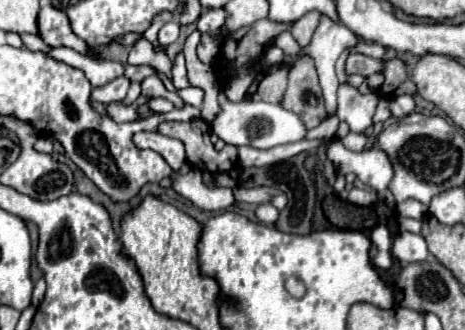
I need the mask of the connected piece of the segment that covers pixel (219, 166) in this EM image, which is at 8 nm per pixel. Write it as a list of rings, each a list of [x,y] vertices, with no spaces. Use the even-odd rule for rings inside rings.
[[[205,120],[189,122],[163,122],[159,134],[177,138],[183,142],[187,152],[187,164],[201,172],[229,172],[237,166],[237,148],[225,146],[217,152],[209,140],[209,124]]]

